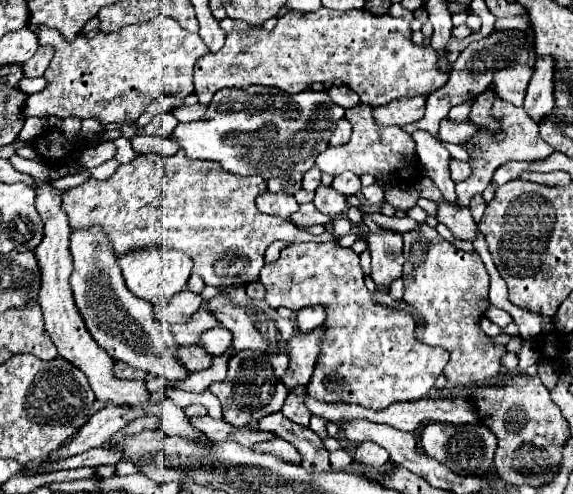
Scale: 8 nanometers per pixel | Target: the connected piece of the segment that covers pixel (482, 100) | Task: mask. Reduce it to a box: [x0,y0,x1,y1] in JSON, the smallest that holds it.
[468,89,500,133]

